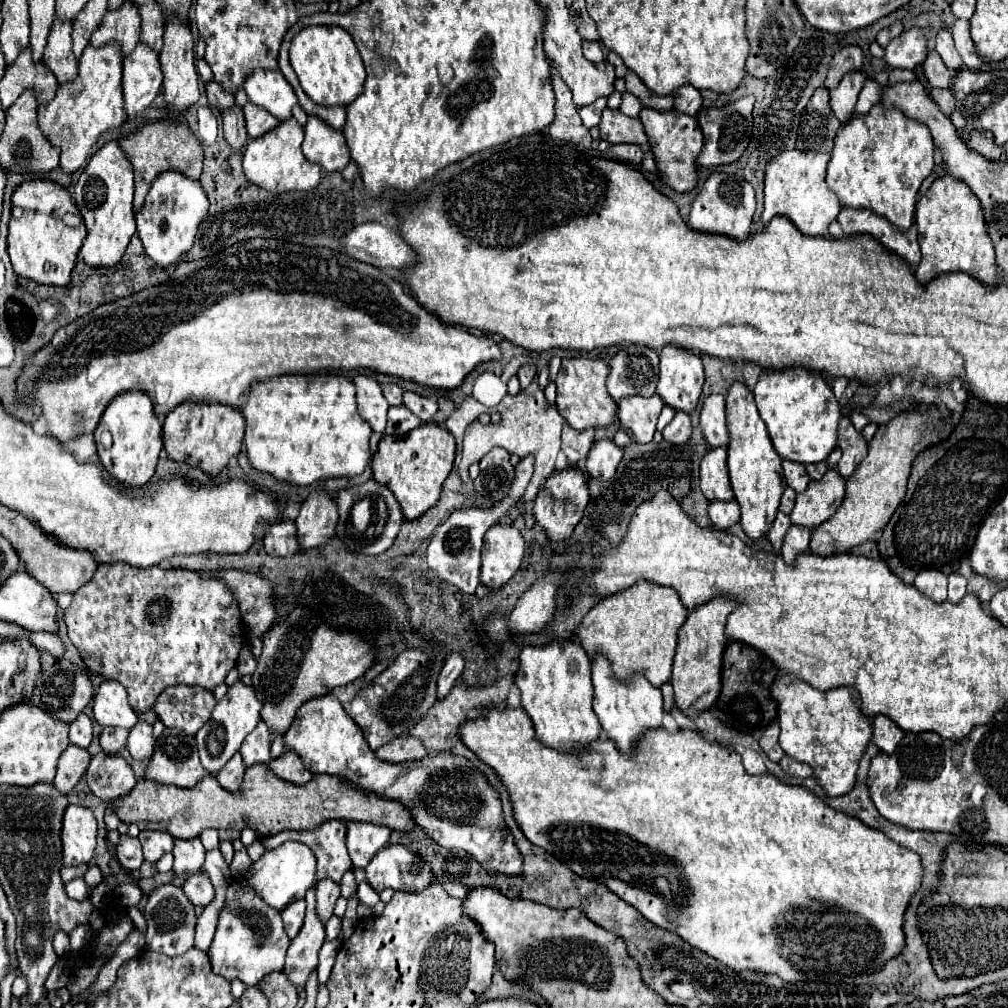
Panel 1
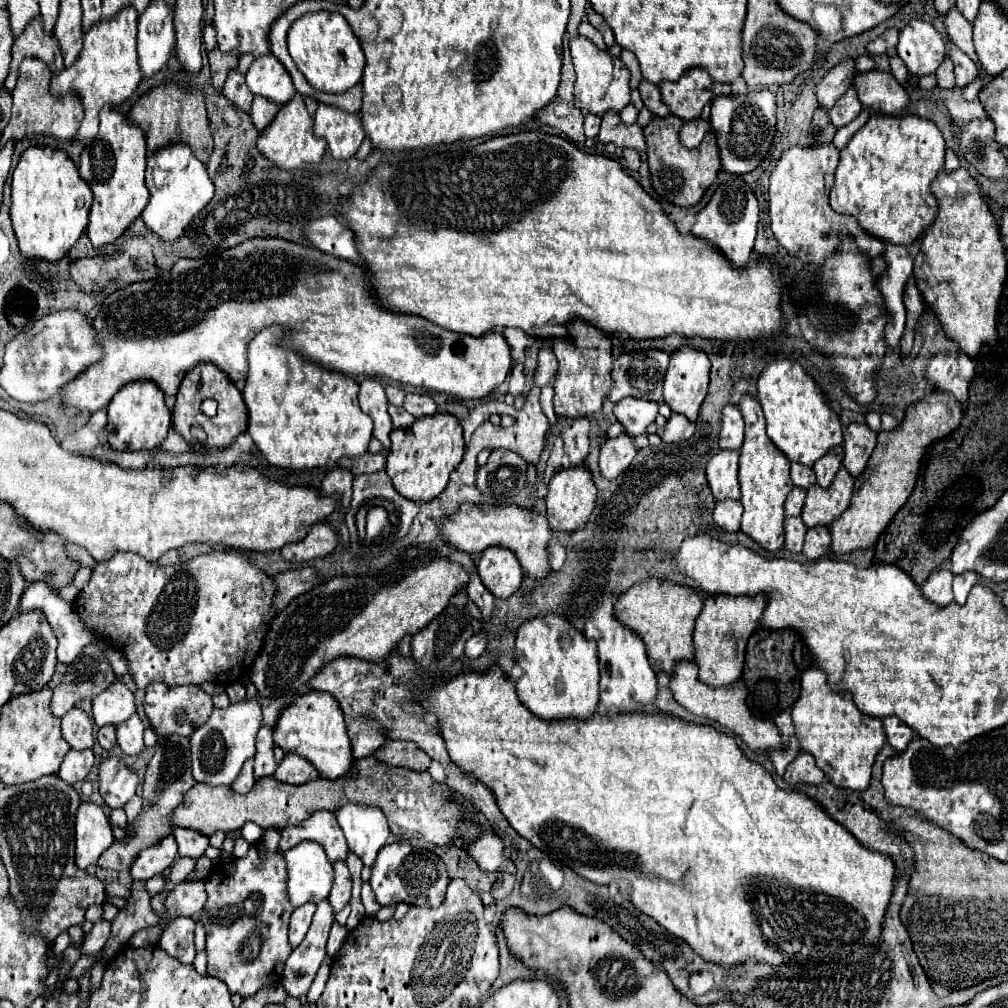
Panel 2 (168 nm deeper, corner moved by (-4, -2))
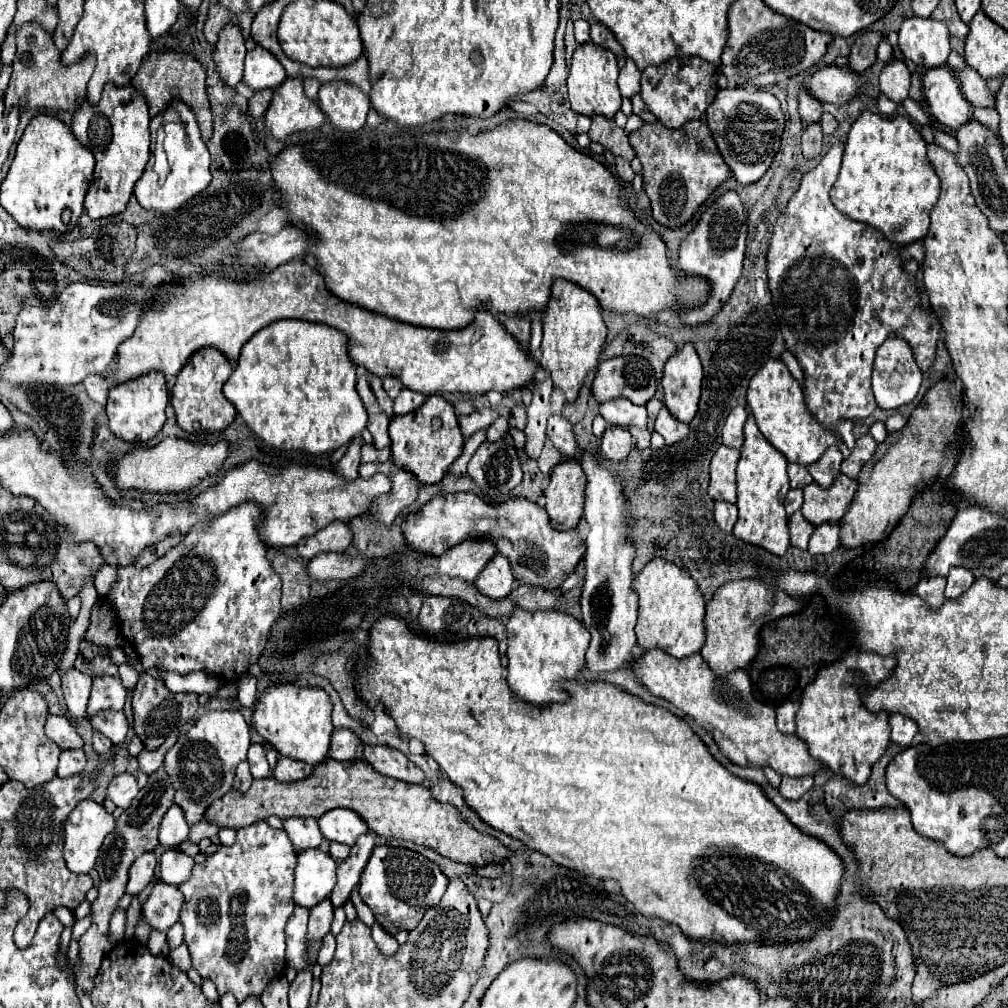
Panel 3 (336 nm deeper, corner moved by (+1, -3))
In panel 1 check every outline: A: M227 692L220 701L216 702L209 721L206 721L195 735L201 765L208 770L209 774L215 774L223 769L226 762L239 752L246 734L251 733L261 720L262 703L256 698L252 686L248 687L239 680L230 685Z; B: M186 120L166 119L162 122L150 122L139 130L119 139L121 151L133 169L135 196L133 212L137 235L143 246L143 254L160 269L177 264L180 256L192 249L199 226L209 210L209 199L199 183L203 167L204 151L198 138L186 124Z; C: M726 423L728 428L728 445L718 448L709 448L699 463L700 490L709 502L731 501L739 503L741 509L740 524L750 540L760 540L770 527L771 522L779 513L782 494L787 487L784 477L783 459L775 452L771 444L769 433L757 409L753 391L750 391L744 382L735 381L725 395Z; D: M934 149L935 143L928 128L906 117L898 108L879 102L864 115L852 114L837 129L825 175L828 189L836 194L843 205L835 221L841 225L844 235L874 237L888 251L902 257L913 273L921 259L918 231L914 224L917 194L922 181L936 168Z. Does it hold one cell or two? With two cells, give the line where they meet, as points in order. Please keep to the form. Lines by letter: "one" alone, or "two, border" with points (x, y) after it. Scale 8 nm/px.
A: one
B: two, border (198, 180), (185, 176), (177, 170), (164, 170), (151, 183), (137, 214)
C: two, border (727, 446), (726, 466), (729, 483), (735, 499)
D: two, border (843, 207), (850, 206), (869, 209), (903, 230), (906, 230), (913, 222)

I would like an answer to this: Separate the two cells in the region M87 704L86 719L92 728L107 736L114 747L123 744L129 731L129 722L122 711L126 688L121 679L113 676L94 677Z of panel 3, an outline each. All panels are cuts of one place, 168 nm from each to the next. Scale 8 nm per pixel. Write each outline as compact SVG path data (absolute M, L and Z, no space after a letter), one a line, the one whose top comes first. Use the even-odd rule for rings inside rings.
M113 676L94 677L87 704L86 719L91 721L93 715L109 710L122 711L126 701L126 688L121 679Z
M105 711L93 715L90 721L92 728L107 736L114 747L123 744L129 731L129 722L123 711Z

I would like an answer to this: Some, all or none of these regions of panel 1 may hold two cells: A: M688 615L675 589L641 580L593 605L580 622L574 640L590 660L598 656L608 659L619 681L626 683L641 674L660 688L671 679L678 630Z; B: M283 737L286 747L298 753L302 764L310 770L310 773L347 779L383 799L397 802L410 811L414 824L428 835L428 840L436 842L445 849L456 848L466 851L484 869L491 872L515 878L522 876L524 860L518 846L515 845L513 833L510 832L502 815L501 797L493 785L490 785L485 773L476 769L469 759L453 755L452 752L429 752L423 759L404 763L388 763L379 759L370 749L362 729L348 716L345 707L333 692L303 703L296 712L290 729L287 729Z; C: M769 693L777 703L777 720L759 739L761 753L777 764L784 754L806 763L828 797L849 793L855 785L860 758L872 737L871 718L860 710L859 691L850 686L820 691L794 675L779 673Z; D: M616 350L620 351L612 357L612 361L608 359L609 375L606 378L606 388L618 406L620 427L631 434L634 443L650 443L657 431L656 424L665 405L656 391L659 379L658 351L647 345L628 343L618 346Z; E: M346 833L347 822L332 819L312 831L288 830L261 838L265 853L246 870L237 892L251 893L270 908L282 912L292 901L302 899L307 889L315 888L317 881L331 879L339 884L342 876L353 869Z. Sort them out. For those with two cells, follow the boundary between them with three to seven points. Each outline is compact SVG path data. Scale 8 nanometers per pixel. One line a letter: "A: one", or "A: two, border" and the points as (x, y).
A: one
B: one
C: two, border (776, 721), (779, 727), (778, 743), (784, 753)
D: two, border (656, 394), (654, 393), (649, 396), (628, 395), (616, 402)
E: two, border (265, 851), (286, 841), (295, 840), (303, 843), (314, 856), (315, 882)

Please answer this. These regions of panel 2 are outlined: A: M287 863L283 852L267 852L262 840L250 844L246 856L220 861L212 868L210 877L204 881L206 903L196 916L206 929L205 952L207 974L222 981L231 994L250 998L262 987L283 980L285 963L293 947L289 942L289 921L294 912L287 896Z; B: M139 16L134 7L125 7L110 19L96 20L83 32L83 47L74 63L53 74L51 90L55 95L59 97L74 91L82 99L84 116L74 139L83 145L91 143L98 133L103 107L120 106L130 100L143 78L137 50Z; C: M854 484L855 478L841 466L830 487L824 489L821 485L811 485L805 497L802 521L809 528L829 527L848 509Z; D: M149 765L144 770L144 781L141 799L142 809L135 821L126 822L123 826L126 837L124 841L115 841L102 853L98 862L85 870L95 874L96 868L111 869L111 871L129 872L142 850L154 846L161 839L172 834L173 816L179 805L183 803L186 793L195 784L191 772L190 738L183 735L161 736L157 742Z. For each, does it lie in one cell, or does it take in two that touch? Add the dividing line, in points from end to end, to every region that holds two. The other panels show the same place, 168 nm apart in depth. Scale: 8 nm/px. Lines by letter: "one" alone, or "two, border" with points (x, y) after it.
A: one
B: one
C: one
D: one

